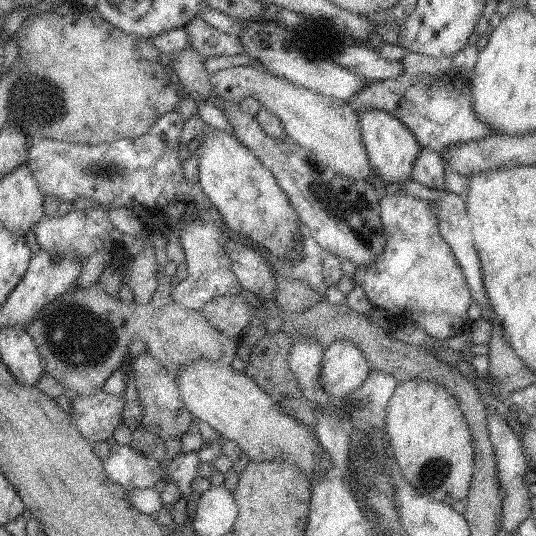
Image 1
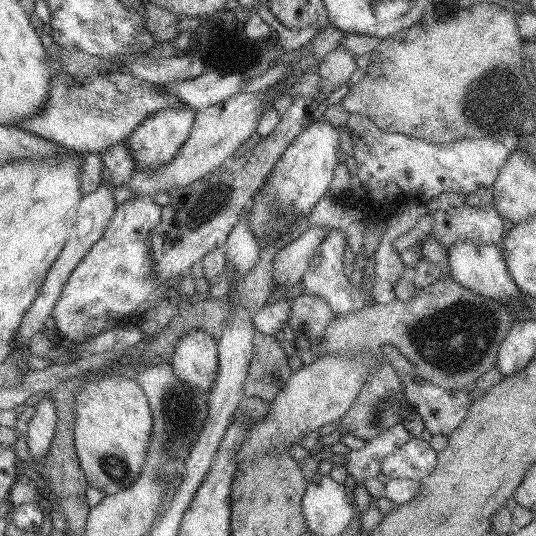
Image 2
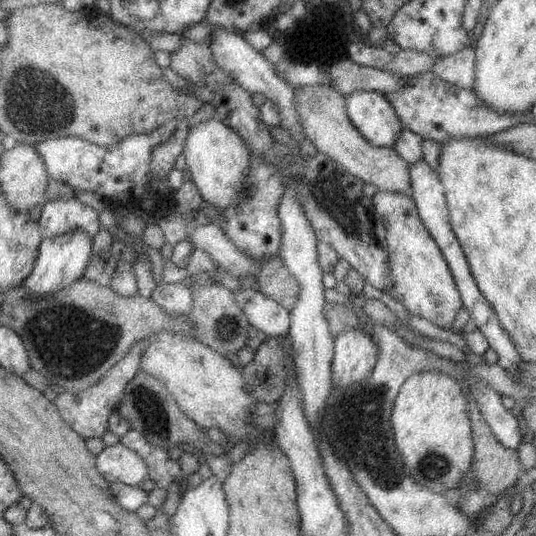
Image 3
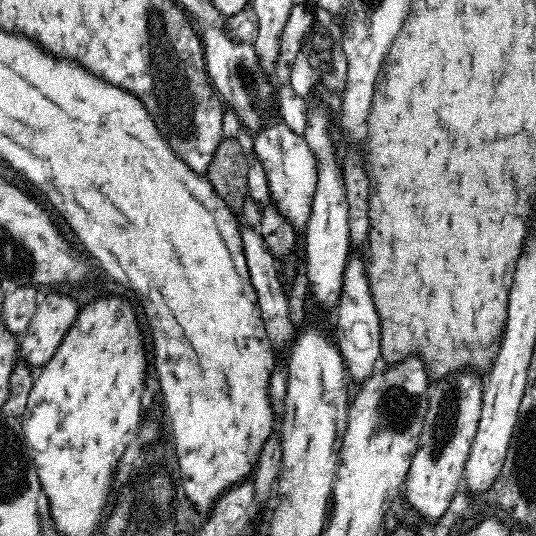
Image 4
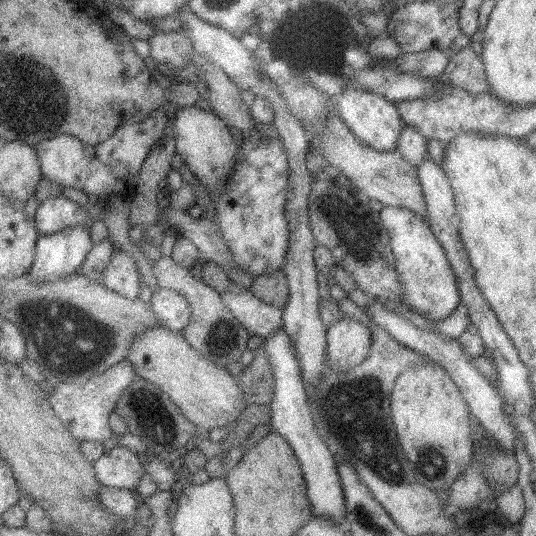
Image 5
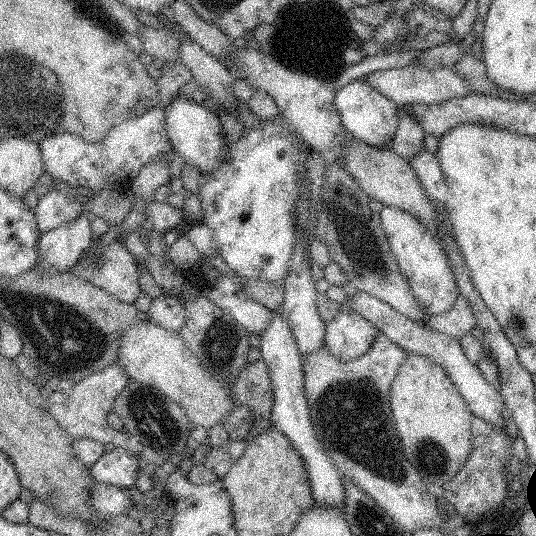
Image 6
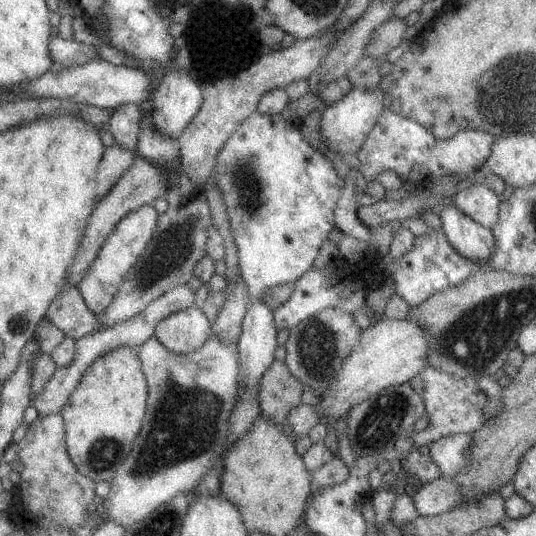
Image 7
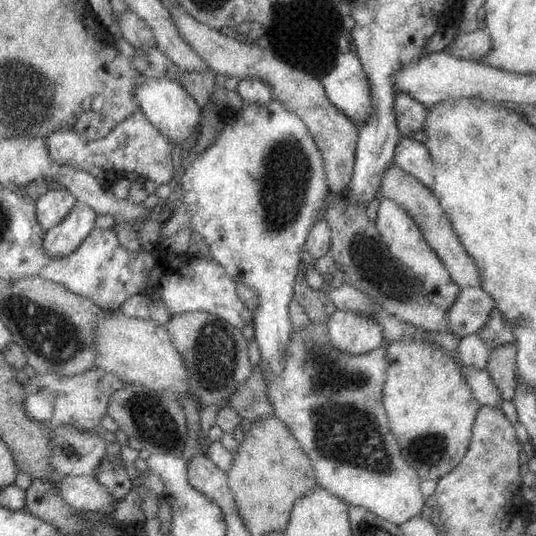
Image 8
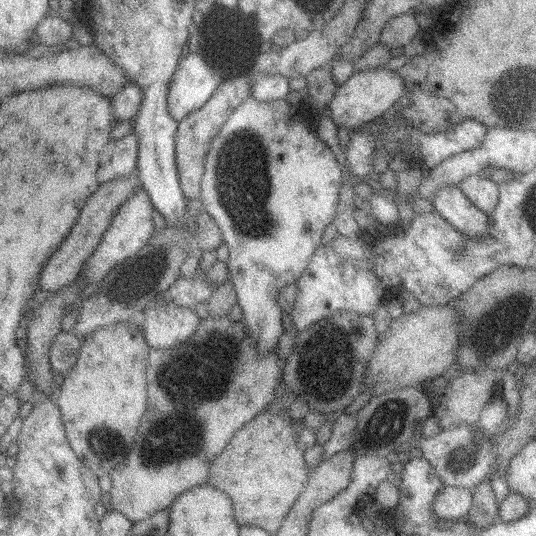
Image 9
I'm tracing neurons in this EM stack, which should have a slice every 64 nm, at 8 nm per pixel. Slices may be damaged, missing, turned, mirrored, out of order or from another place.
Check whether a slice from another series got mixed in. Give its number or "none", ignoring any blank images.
4

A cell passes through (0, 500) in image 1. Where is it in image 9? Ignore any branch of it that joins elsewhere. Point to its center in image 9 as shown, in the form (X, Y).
(530, 473)

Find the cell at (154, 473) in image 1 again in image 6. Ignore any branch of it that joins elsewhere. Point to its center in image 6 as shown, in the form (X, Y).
(119, 468)

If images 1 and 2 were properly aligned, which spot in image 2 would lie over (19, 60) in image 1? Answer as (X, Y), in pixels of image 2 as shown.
(512, 60)

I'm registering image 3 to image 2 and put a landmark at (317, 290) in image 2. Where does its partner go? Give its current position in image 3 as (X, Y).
(214, 285)

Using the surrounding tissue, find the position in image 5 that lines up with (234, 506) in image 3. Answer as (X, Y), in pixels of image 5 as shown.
(241, 503)

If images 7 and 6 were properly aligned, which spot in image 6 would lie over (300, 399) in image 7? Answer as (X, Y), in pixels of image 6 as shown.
(235, 399)

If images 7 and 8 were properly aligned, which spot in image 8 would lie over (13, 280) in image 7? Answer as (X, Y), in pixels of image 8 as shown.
(525, 277)

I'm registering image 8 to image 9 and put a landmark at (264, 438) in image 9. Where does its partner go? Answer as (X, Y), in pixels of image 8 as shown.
(266, 437)

